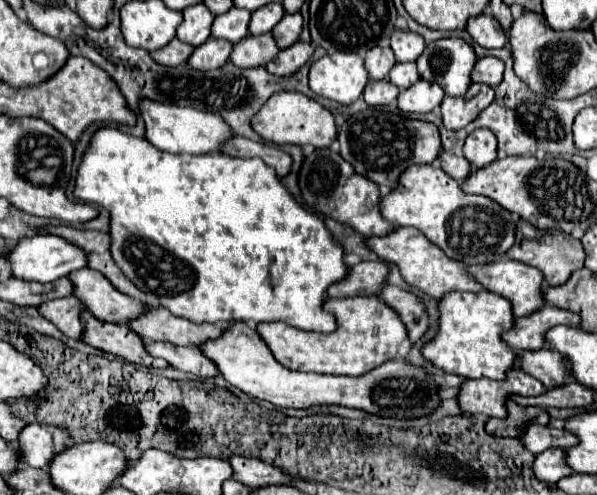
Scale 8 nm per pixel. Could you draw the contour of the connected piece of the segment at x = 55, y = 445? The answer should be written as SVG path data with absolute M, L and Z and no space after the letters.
M30 423L30 427L24 427L20 433L18 447L22 453L22 463L46 469L60 451L72 447L72 439L70 433L62 427L52 427L48 423Z

